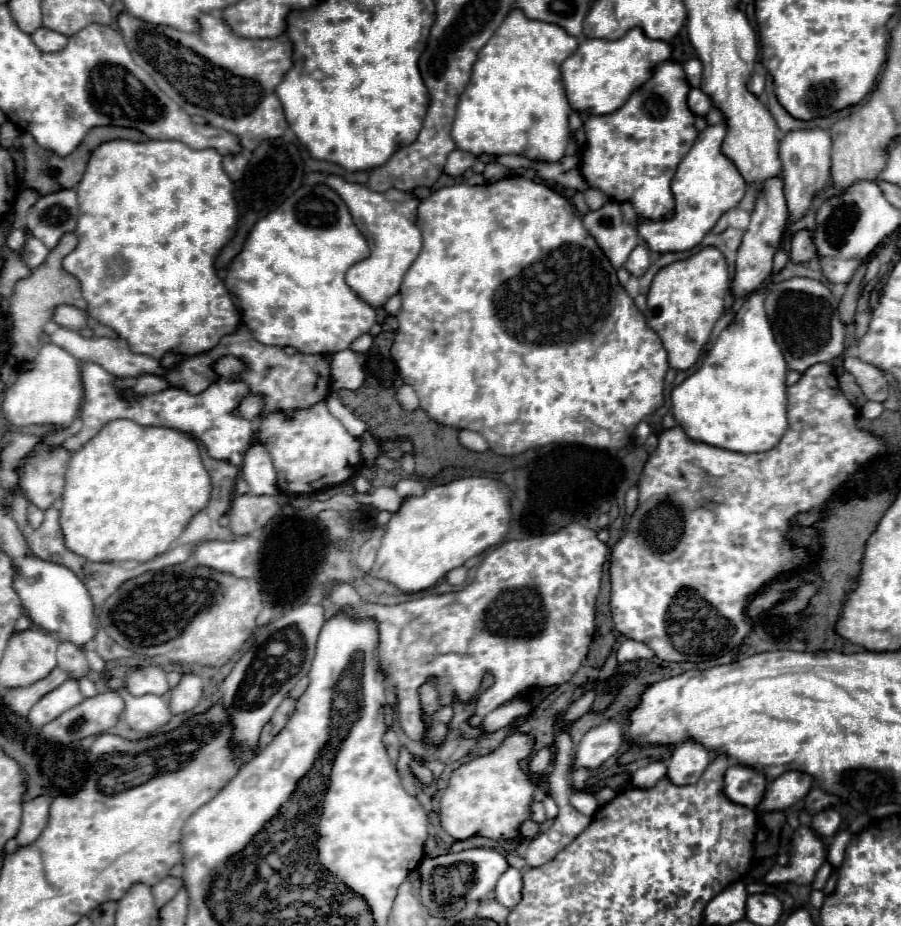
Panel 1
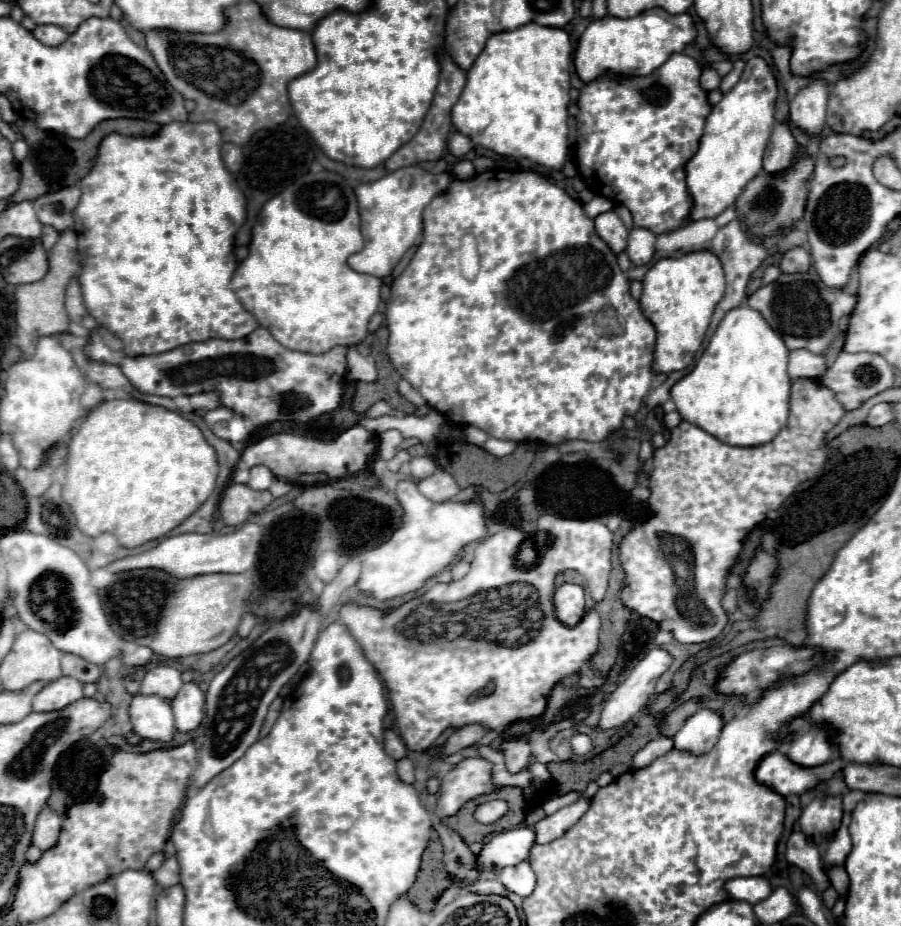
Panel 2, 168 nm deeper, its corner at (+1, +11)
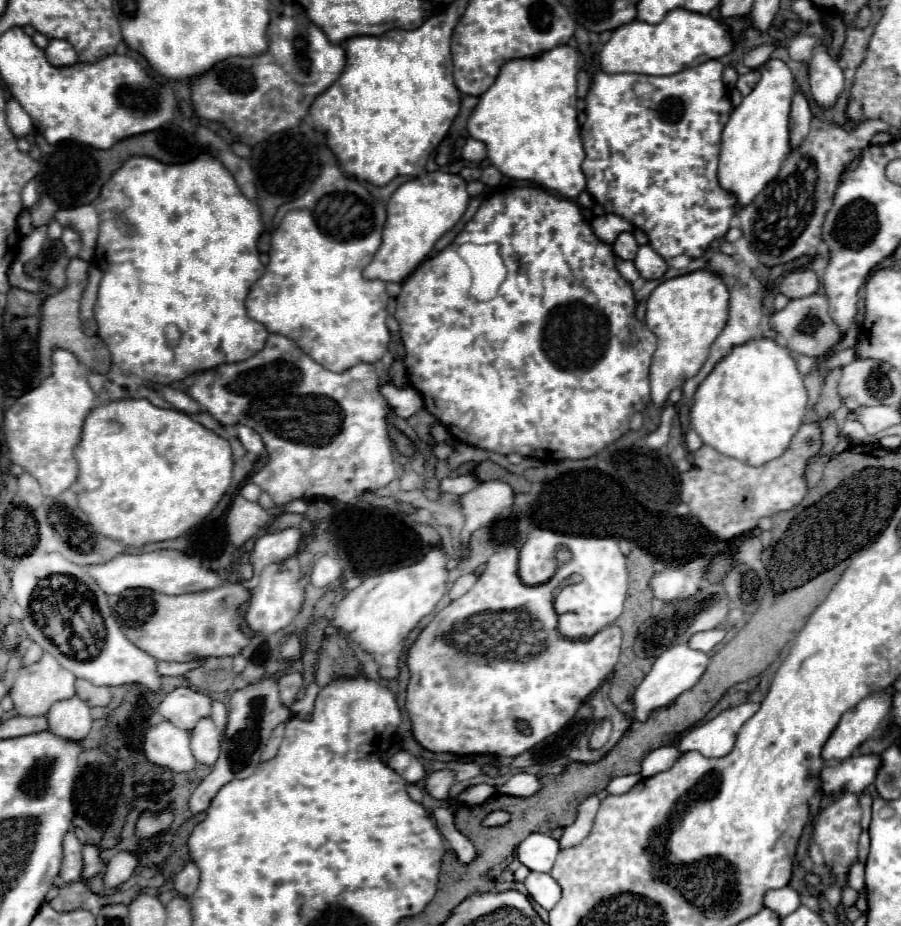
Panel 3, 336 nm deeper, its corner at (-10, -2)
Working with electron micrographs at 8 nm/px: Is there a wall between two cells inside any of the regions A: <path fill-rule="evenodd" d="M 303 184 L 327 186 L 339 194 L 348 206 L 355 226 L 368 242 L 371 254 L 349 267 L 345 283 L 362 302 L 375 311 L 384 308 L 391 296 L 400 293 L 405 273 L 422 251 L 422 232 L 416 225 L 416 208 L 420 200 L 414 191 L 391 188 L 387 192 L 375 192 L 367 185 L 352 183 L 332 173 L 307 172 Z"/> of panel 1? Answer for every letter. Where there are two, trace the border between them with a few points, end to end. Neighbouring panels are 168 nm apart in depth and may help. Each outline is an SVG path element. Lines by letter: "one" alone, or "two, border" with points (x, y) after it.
A: one

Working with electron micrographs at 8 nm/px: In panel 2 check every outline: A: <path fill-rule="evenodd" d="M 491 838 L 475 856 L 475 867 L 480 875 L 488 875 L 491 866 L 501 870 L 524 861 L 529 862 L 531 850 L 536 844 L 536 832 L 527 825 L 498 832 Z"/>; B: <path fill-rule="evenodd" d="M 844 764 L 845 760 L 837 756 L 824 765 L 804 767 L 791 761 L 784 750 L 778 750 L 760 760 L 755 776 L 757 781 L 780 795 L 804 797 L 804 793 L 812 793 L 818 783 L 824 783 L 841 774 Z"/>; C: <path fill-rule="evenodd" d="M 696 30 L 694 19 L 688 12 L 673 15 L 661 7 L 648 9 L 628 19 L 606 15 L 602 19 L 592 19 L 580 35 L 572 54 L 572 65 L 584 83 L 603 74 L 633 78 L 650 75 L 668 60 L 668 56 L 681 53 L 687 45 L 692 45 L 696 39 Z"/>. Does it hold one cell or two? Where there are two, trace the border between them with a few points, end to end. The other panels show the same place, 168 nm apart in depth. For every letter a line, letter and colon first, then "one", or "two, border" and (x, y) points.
A: one
B: one
C: one

